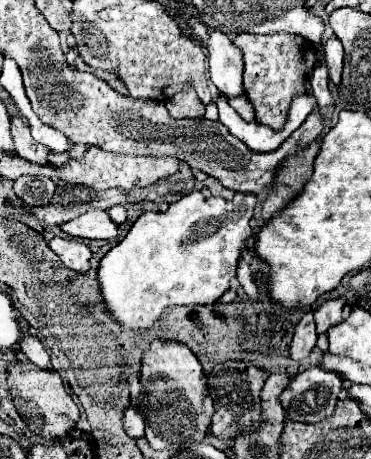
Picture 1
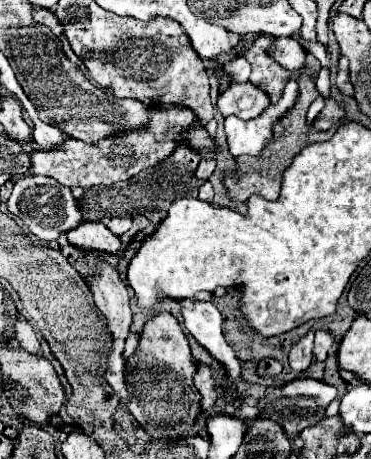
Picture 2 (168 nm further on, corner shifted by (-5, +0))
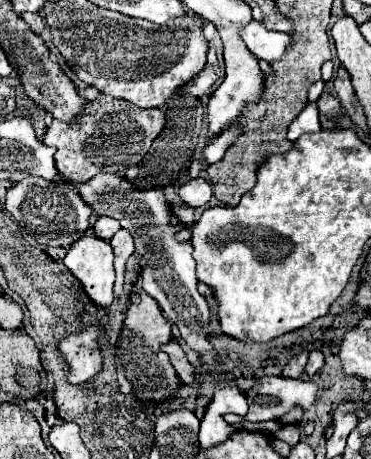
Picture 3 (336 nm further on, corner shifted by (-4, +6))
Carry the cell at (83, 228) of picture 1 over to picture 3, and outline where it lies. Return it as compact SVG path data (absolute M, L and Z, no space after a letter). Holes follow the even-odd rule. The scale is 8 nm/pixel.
M98 237L76 241L64 257L66 269L82 283L90 301L100 309L108 309L114 299L112 263L114 263L112 247Z

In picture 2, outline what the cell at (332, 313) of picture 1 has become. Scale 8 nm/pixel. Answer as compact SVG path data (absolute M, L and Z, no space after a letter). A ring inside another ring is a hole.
M319 329L319 331L315 333L315 349L313 349L313 355L315 355L315 359L317 359L317 361L323 361L323 359L327 359L327 355L329 355L329 349L333 347L333 343L335 343L335 339L333 339L333 333L331 333L329 329Z

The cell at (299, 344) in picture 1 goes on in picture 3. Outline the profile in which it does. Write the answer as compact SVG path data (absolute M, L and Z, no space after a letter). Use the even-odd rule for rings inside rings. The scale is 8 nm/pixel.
M300 353L298 357L294 357L284 369L282 369L282 377L288 377L288 379L300 379L304 375L304 365L308 361L308 353Z

